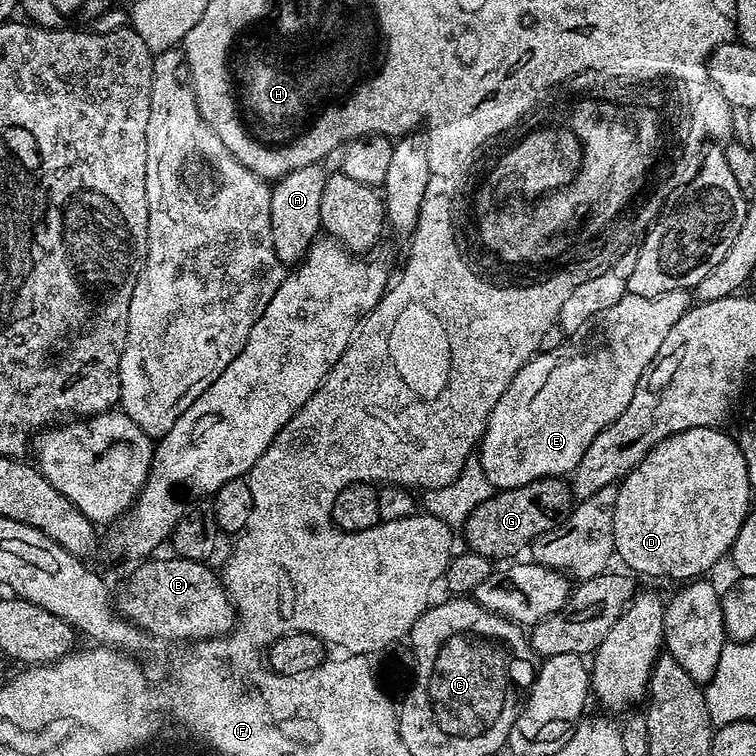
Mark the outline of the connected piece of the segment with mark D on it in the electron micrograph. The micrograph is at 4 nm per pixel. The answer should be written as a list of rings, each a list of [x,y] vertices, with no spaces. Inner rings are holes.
[[[711,427],[711,428],[692,428],[686,429],[685,432],[674,433],[672,436],[667,437],[666,439],[658,442],[655,446],[646,455],[642,458],[640,462],[638,462],[635,469],[632,472],[624,477],[624,479],[619,481],[618,484],[618,502],[614,506],[614,542],[616,543],[614,552],[617,557],[621,556],[624,559],[624,564],[631,570],[633,573],[641,572],[644,576],[669,576],[672,580],[684,580],[680,582],[688,582],[691,581],[693,578],[700,578],[703,577],[705,574],[704,572],[708,572],[711,570],[712,567],[715,566],[716,563],[719,562],[720,559],[727,557],[729,553],[732,551],[732,543],[734,542],[734,538],[738,534],[738,530],[742,526],[742,522],[748,517],[748,513],[750,511],[750,505],[748,505],[748,491],[750,491],[750,485],[748,483],[748,467],[746,466],[746,462],[744,461],[744,455],[742,454],[742,450],[740,449],[739,443],[735,439],[732,440],[730,437],[724,433],[724,430],[721,430],[719,427]]]

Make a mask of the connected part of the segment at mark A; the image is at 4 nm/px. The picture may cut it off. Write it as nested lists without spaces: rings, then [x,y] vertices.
[[[320,164],[302,166],[271,185],[270,230],[274,250],[286,266],[295,266],[308,255],[309,248],[321,235],[322,190],[329,173]]]

